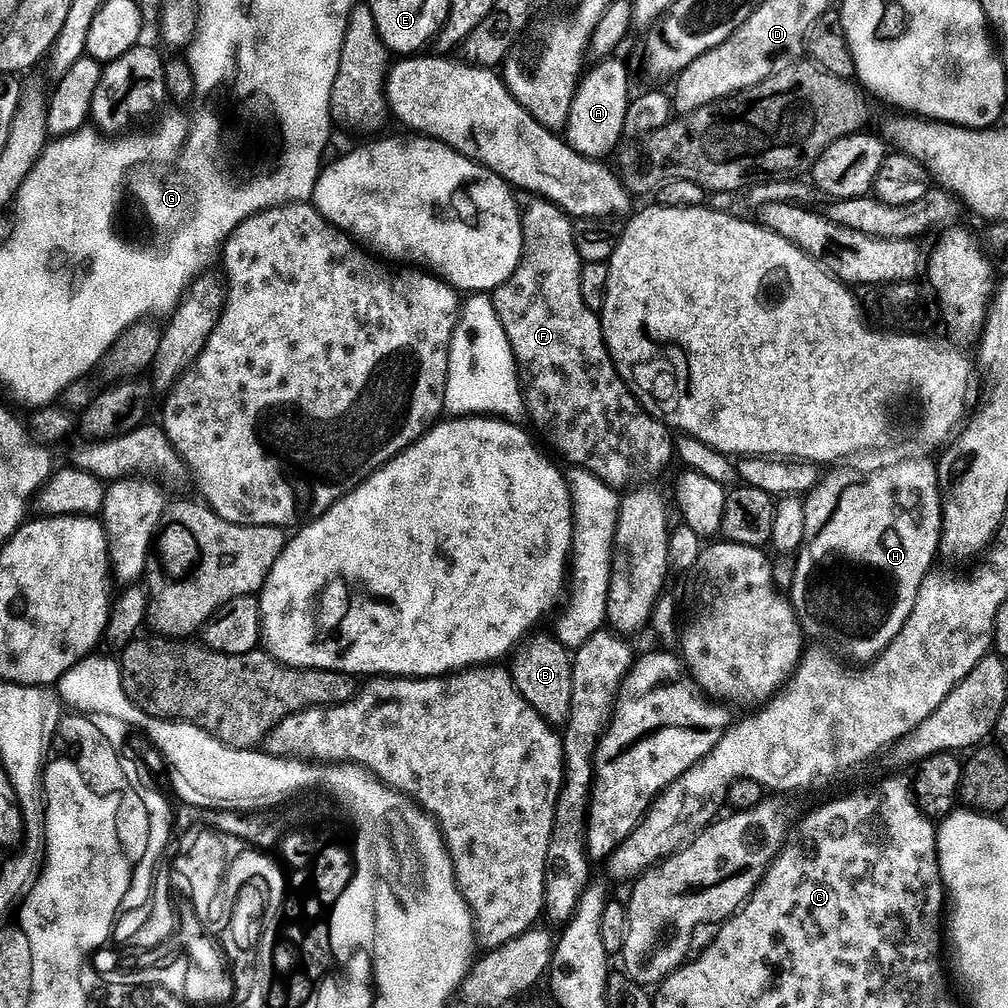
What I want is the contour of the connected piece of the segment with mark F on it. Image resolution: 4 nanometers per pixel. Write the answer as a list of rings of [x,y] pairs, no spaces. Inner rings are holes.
[[[532,198],[529,199],[529,204],[526,203],[523,205],[522,208],[522,215],[520,217],[520,221],[522,222],[522,230],[524,231],[524,253],[522,254],[522,258],[518,262],[518,270],[514,270],[514,274],[510,279],[507,280],[504,285],[500,288],[496,289],[495,292],[491,293],[492,297],[492,305],[496,308],[496,313],[498,314],[498,318],[502,322],[502,330],[506,330],[506,338],[510,342],[510,346],[512,347],[512,352],[516,356],[516,362],[519,368],[520,373],[520,382],[524,389],[524,407],[526,409],[526,416],[527,419],[532,419],[532,424],[534,427],[537,428],[538,431],[544,435],[544,440],[546,443],[549,444],[550,447],[553,448],[554,451],[557,452],[558,455],[561,456],[559,459],[561,461],[569,460],[568,464],[571,465],[573,468],[584,468],[586,471],[589,471],[590,474],[596,475],[603,483],[606,483],[615,490],[628,490],[631,489],[633,486],[639,485],[636,484],[639,480],[648,480],[651,476],[660,476],[663,474],[664,471],[668,468],[668,463],[671,460],[674,460],[674,436],[671,431],[663,424],[662,421],[656,419],[655,416],[651,416],[643,406],[641,406],[639,400],[636,399],[636,396],[633,392],[628,388],[628,383],[620,377],[618,374],[618,370],[616,369],[616,364],[612,360],[612,355],[608,353],[608,347],[606,346],[606,342],[604,341],[604,327],[600,325],[600,316],[597,313],[591,312],[586,305],[582,302],[582,286],[580,285],[580,269],[582,267],[582,261],[580,255],[578,254],[578,246],[576,245],[576,234],[577,229],[575,227],[572,228],[572,220],[573,217],[569,215],[569,213],[563,212],[563,210],[558,207],[557,204],[551,204],[549,200],[543,198]]]

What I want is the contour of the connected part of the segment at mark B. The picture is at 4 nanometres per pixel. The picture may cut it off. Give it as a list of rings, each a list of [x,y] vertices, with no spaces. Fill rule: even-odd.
[[[539,632],[529,635],[515,649],[511,657],[512,664],[510,663],[512,680],[522,698],[526,698],[526,702],[530,702],[530,706],[534,706],[534,710],[538,710],[538,714],[542,714],[544,720],[553,726],[564,726],[571,714],[573,657],[555,635],[547,636],[546,633]]]

